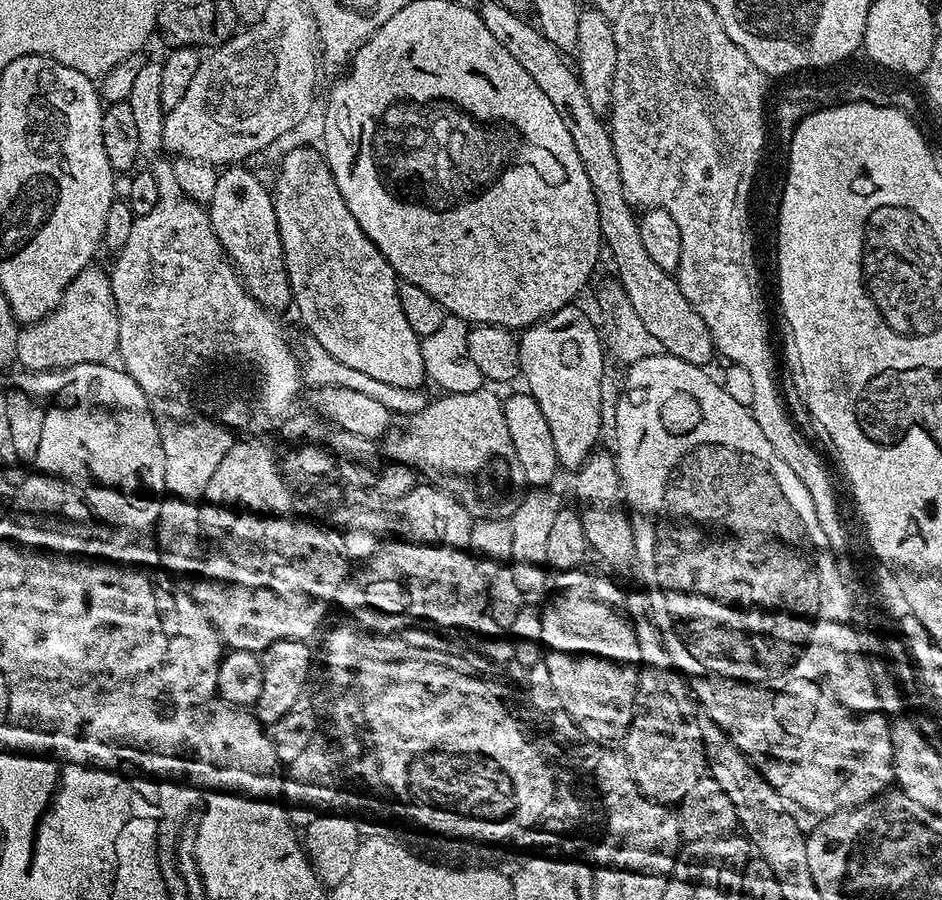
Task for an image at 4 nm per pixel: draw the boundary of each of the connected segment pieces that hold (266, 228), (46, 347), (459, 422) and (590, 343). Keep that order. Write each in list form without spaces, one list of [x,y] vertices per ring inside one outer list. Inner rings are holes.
[[[228,166],[217,175],[214,182],[214,198],[206,206],[206,211],[214,234],[224,248],[232,267],[236,269],[244,288],[253,299],[273,314],[280,314],[284,307],[292,304],[292,291],[286,274],[286,262],[282,254],[282,238],[278,234],[278,218],[274,214],[274,202],[269,185],[263,184],[248,166]]]
[[[97,266],[83,268],[71,280],[54,310],[38,322],[21,327],[15,363],[25,372],[52,372],[55,368],[76,368],[79,364],[107,364],[118,352],[118,306],[114,302],[112,277]]]
[[[481,390],[474,393],[454,393],[439,395],[438,400],[433,399],[420,412],[416,412],[407,417],[407,422],[398,432],[391,431],[385,435],[382,442],[382,452],[388,456],[389,461],[410,466],[423,479],[426,479],[435,488],[440,488],[443,492],[453,496],[457,502],[466,510],[468,516],[474,520],[508,520],[513,516],[514,511],[518,510],[518,506],[524,500],[526,495],[525,476],[522,474],[521,463],[518,462],[518,456],[514,451],[514,444],[510,440],[510,432],[506,427],[506,418],[503,406],[503,399],[497,397],[492,392]]]
[[[569,306],[560,308],[558,311],[552,312],[551,315],[538,321],[538,323],[523,329],[518,336],[520,341],[520,376],[522,380],[528,383],[528,385],[526,385],[528,395],[534,398],[534,402],[538,402],[538,406],[542,406],[542,414],[546,417],[546,422],[550,425],[550,434],[554,438],[554,450],[558,454],[560,468],[564,470],[566,470],[566,468],[579,470],[586,463],[588,457],[597,451],[598,445],[596,445],[596,443],[600,440],[600,423],[604,420],[604,412],[600,407],[604,404],[604,352],[606,356],[606,344],[602,339],[601,329],[599,332],[599,330],[596,329],[595,322],[592,321],[582,309],[576,307],[577,306]]]

